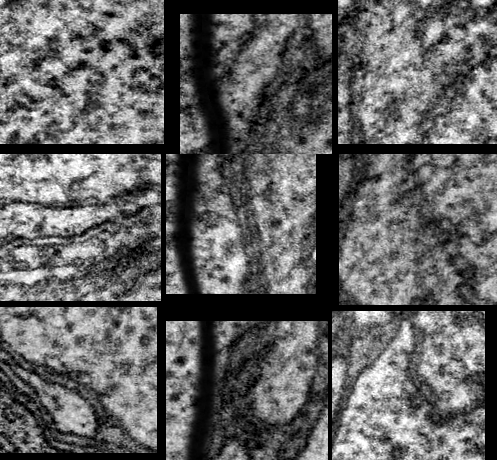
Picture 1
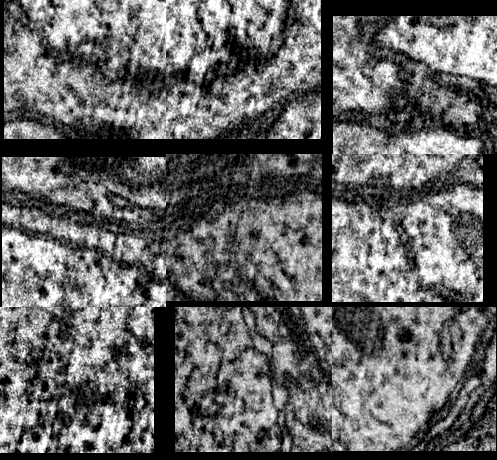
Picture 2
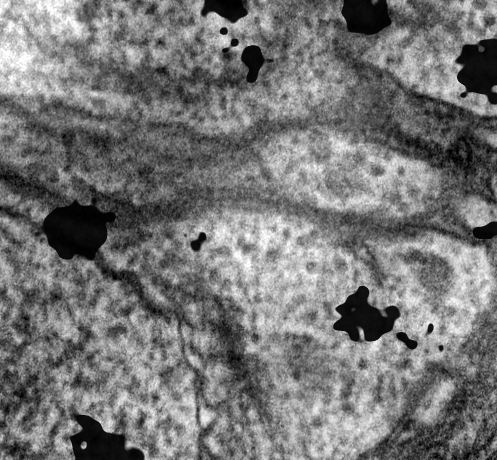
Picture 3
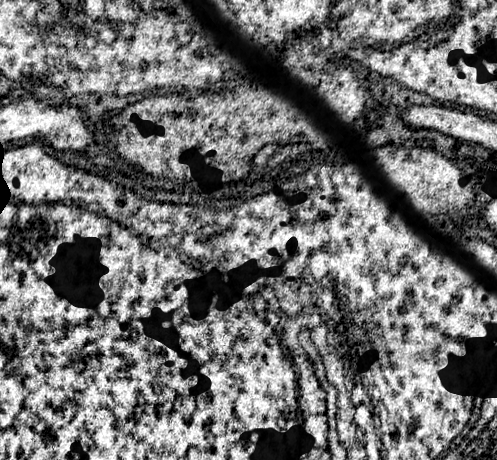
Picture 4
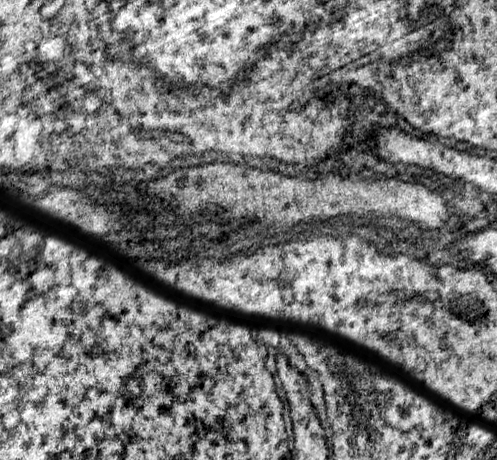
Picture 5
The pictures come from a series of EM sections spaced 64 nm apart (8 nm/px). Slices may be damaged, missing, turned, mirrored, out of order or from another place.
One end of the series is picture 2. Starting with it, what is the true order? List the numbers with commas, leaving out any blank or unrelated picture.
2, 3, 4, 1, 5

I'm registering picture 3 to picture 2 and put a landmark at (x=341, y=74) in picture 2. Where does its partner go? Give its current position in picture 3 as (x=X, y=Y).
(x=324, y=83)

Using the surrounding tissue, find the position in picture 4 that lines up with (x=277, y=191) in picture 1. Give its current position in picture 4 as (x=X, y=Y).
(x=289, y=124)

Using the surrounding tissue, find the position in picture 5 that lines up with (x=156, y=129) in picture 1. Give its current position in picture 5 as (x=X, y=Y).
(x=215, y=367)

